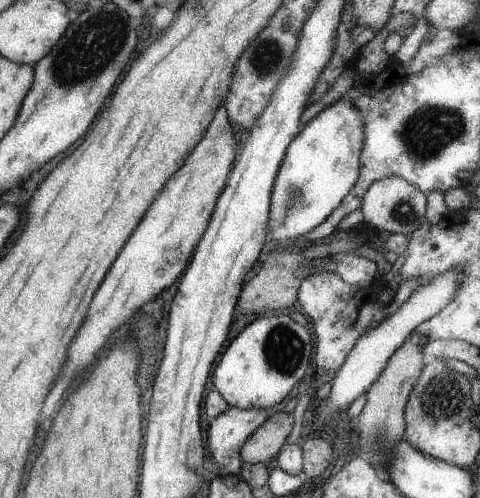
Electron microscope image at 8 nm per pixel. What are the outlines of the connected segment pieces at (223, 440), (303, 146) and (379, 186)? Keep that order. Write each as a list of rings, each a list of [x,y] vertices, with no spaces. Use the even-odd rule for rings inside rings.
[[[229,406],[221,415],[210,421],[207,446],[218,464],[220,474],[239,474],[242,445],[267,418],[266,410],[242,410]]]
[[[353,93],[340,97],[331,105],[324,107],[294,137],[282,159],[271,192],[269,208],[268,246],[294,242],[307,232],[322,224],[350,192],[361,171],[361,152],[365,137],[365,122],[362,113],[355,105]]]
[[[396,175],[373,182],[364,193],[360,207],[364,215],[364,224],[367,226],[406,236],[424,224],[426,209],[427,193]]]

